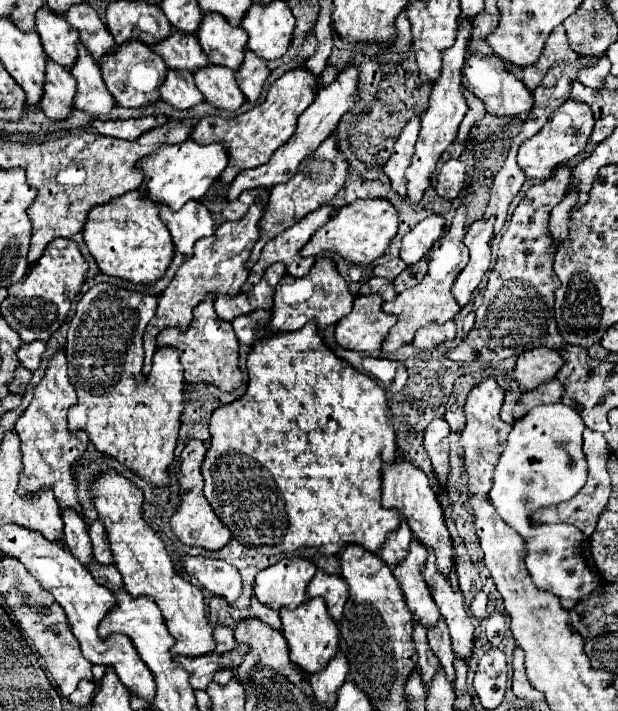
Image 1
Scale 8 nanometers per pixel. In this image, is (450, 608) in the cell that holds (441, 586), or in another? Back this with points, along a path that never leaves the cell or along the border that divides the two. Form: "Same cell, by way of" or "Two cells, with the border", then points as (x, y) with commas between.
Same cell, by way of (447, 597)

